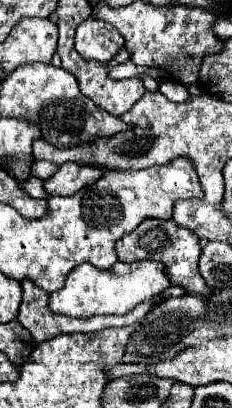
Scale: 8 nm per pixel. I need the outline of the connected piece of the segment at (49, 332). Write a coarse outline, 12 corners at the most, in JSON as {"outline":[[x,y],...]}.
{"outline":[[22,281],[18,321],[34,343],[60,333],[92,333],[142,319],[160,297],[126,315],[52,315],[48,293]]}

